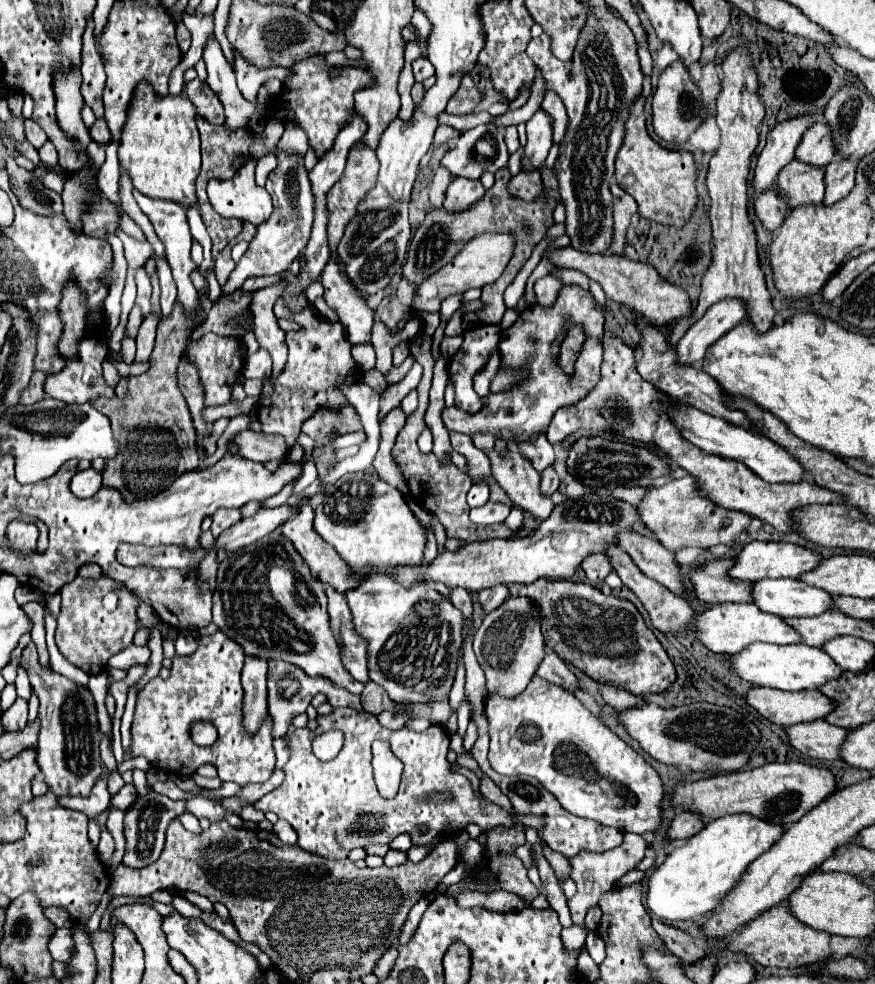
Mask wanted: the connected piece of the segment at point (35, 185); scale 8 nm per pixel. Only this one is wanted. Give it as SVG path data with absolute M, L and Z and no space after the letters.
M13 158L5 164L9 172L9 186L15 192L19 204L39 216L63 214L61 196L41 184L41 178L35 172L21 168Z

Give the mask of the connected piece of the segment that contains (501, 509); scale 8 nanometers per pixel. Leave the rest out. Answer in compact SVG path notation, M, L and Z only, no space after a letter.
M489 500L487 504L471 510L471 520L473 520L475 524L481 524L481 526L499 524L499 522L505 522L505 518L509 516L509 512L511 512L511 506L507 506L507 504L503 504L503 502L493 502L493 500Z

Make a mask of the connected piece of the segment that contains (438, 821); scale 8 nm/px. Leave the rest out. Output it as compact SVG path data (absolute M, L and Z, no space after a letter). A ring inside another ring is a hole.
M335 708L329 716L319 716L317 720L319 728L315 732L309 728L295 730L289 742L291 758L283 766L283 784L255 802L257 808L271 810L279 818L287 820L295 828L297 845L303 850L321 854L327 860L345 860L353 848L363 848L367 844L389 844L401 832L409 832L415 846L429 844L441 832L445 822L453 822L459 830L463 830L469 822L479 824L481 830L515 826L505 810L487 800L479 800L471 790L471 782L463 774L449 772L449 734L443 726L431 724L425 732L415 732L409 728L393 732L381 728L377 718L369 712L357 712L353 708ZM325 730L341 730L345 736L341 752L331 762L321 762L311 752L311 742ZM373 740L389 742L393 754L405 764L401 788L393 800L383 800L373 784ZM433 790L447 790L453 798L445 802L431 802L427 796ZM421 826L427 830L423 832Z

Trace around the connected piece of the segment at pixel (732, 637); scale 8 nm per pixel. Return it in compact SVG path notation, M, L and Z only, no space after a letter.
M715 604L693 620L693 630L697 640L701 640L711 652L733 654L741 652L753 642L769 642L769 644L797 644L801 636L797 636L795 628L785 624L787 618L769 616L769 612L761 612L755 604Z

